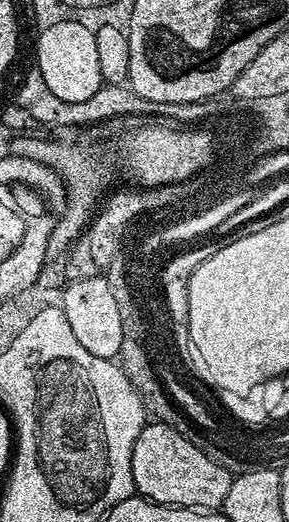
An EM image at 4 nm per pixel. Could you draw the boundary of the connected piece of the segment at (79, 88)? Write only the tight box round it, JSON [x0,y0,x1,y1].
[36,19,104,103]

